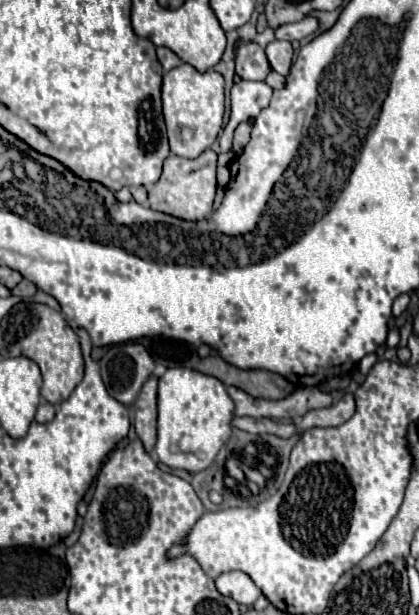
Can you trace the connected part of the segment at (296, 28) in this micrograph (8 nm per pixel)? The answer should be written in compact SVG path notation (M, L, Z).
M307 16L303 18L301 22L295 22L295 24L289 24L289 26L279 26L275 28L275 38L287 38L287 40L301 40L305 36L309 36L311 32L317 30L317 20Z

